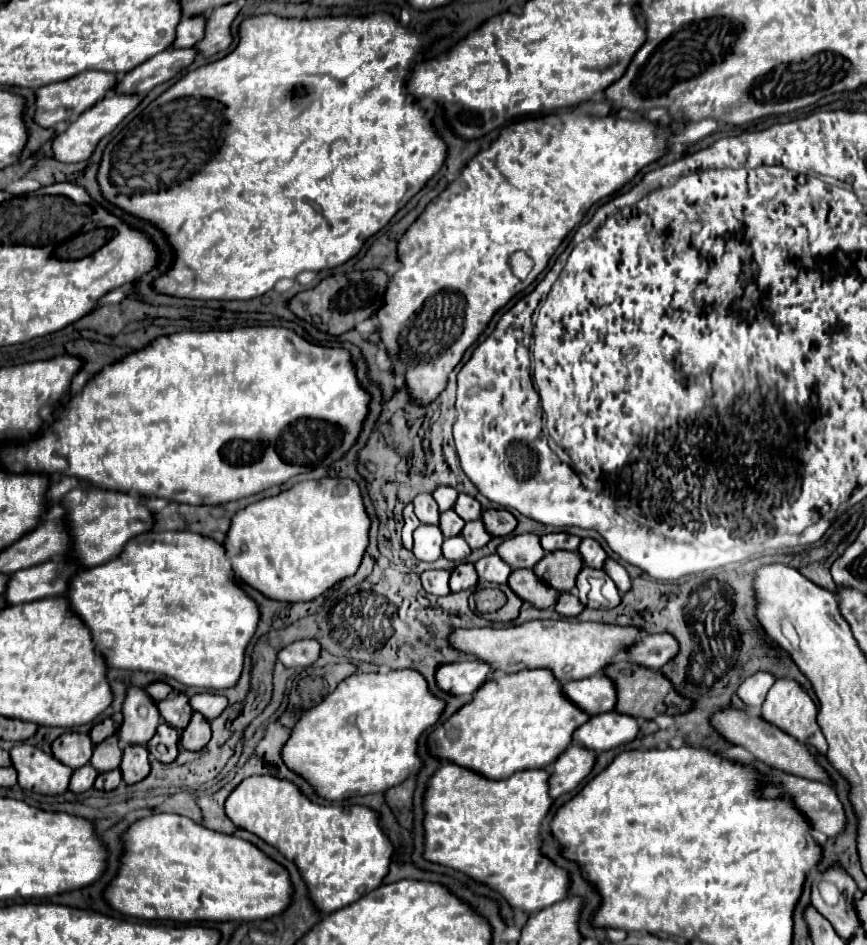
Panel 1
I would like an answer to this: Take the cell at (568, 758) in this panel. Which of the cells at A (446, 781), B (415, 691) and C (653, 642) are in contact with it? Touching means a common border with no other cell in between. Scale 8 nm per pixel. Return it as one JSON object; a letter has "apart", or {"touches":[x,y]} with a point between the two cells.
{"A":{"touches":[548,784]},"B":"apart","C":"apart"}

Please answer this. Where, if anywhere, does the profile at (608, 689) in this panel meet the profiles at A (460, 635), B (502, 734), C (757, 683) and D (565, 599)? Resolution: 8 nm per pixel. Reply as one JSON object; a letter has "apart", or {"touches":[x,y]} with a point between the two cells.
{"A":{"touches":[581,679]},"B":{"touches":[572,702]},"C":"apart","D":"apart"}

